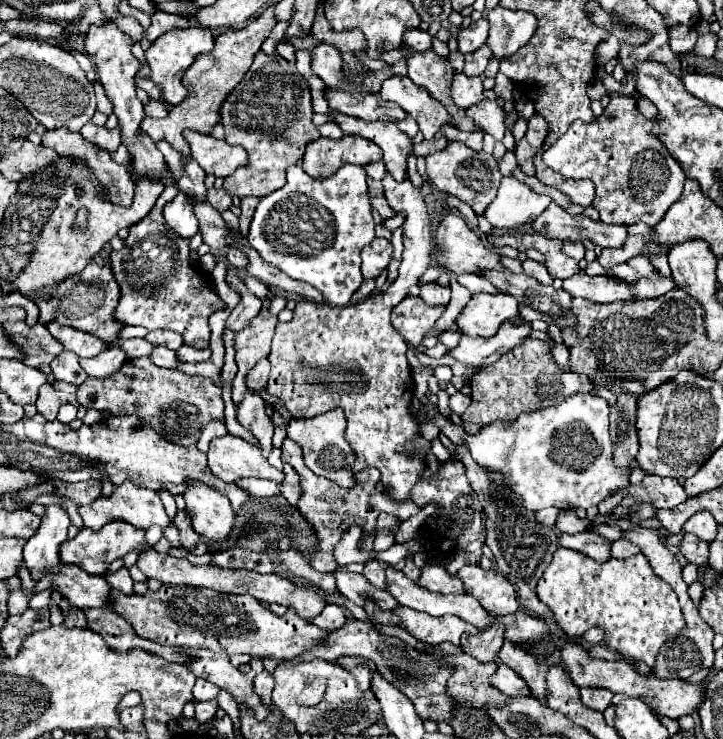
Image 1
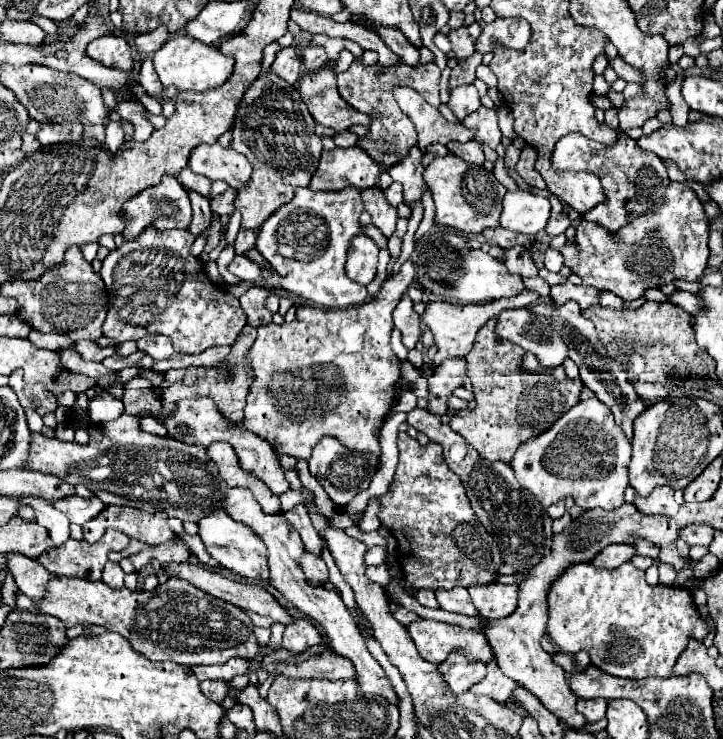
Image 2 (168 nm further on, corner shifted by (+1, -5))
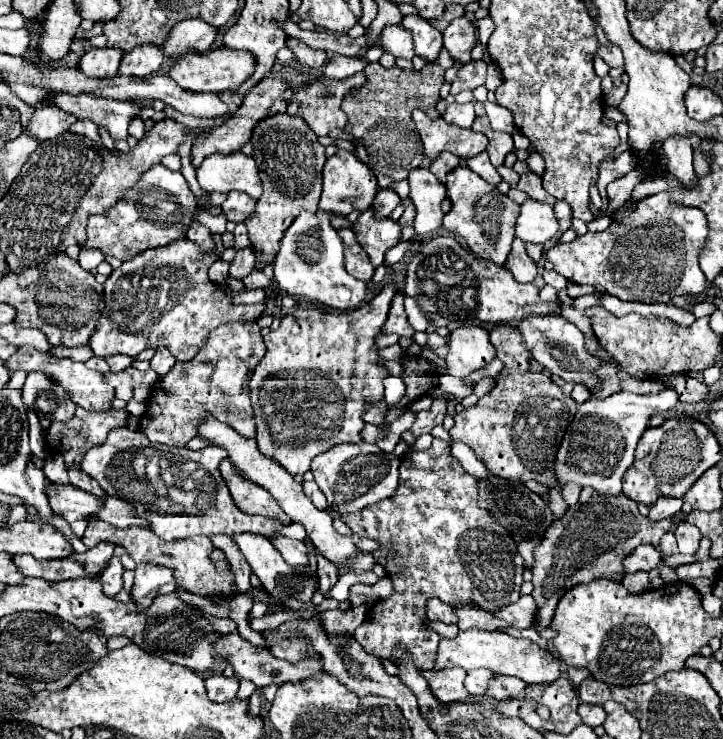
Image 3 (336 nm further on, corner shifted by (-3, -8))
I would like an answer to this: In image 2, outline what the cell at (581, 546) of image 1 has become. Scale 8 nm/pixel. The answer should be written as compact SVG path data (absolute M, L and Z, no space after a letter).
M616 543L616 545L600 551L600 555L596 555L596 559L592 559L592 565L600 567L600 569L616 569L622 563L630 561L632 555L634 555L634 549L630 545Z

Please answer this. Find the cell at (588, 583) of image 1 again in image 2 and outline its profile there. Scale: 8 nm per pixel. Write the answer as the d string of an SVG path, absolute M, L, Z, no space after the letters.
M574 563L552 581L548 591L548 635L552 643L568 655L576 655L580 649L588 651L592 665L608 675L626 679L670 677L672 663L686 649L688 639L694 637L702 641L706 633L706 623L700 619L690 591L666 585L652 587L646 583L644 571L636 569L632 563L624 563L612 571L596 569L590 563Z

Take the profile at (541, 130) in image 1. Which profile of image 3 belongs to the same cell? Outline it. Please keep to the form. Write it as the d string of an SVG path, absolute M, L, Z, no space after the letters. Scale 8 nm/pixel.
M534 172L520 176L518 190L526 192L526 194L528 194L528 198L532 198L532 200L546 202L546 204L550 204L550 206L554 206L554 204L556 204L556 198L554 198L554 196L550 196L550 194L542 188L542 178L540 178L538 174L534 174Z

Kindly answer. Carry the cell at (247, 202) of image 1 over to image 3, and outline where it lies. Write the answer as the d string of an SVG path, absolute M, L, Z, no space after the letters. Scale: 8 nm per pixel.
M242 248L236 252L236 258L230 264L230 278L244 280L254 270L254 252L252 248Z

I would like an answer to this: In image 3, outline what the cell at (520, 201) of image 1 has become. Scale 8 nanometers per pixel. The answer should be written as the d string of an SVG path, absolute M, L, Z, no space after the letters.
M526 200L520 206L516 220L516 238L532 244L546 244L558 232L558 220L552 206L536 200Z

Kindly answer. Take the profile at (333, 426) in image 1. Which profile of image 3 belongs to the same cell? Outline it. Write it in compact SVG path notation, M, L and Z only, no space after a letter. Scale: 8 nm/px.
M338 444L324 454L318 454L312 462L312 474L318 488L328 498L328 506L334 512L346 514L362 510L374 502L390 498L400 482L400 458L382 452L376 444Z

